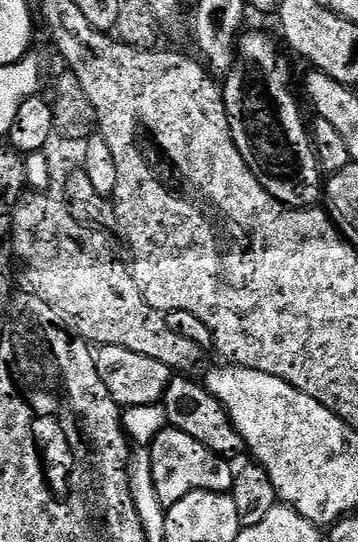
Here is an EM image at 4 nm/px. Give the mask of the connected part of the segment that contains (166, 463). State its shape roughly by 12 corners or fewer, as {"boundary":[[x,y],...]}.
{"boundary":[[188,432],[148,446],[164,507],[188,492],[229,492],[235,467]]}

